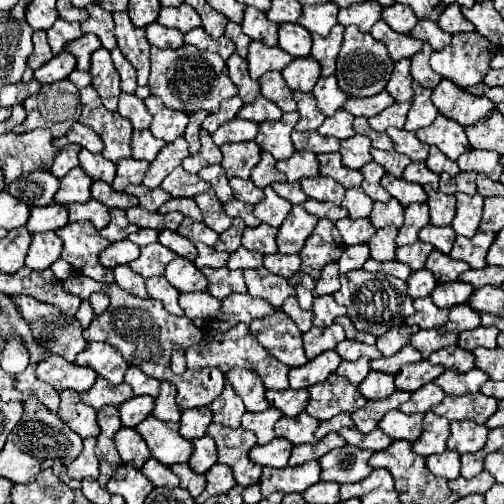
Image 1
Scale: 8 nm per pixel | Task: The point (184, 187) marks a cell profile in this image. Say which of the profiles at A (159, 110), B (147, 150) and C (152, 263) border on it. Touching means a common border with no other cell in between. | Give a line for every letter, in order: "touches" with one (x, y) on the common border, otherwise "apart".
A: apart
B: apart
C: apart

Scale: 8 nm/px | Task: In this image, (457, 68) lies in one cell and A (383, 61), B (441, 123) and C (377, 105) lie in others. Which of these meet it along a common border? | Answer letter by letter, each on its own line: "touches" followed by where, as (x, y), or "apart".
A: apart
B: apart
C: apart

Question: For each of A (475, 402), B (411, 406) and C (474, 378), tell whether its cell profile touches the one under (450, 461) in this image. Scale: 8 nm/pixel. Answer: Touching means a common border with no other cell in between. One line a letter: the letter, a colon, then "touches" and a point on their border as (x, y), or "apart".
A: apart
B: apart
C: apart

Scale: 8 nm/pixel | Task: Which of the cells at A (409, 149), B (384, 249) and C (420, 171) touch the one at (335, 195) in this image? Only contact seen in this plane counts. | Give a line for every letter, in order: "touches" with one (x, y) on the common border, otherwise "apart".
A: apart
B: apart
C: apart

